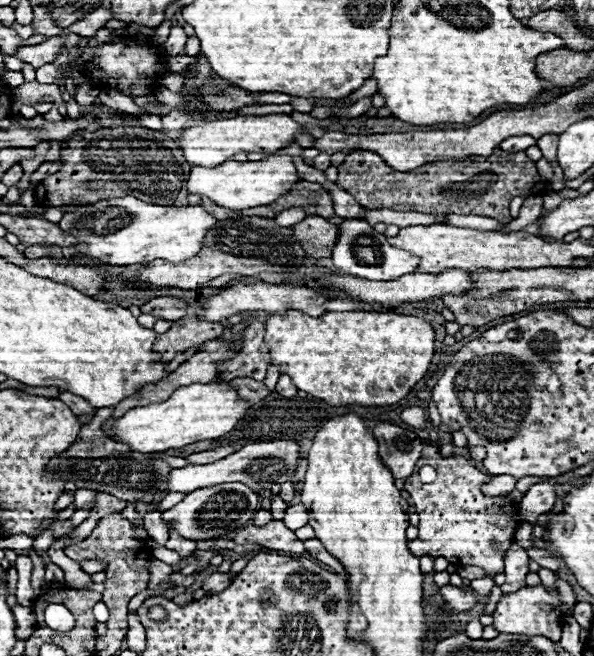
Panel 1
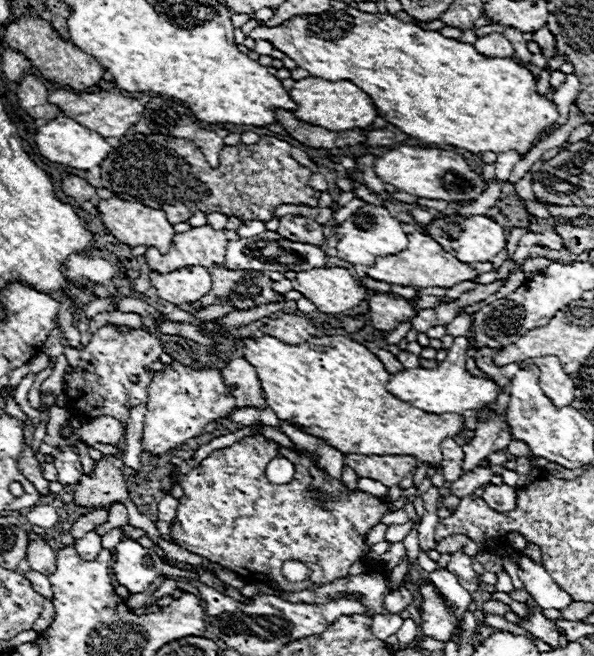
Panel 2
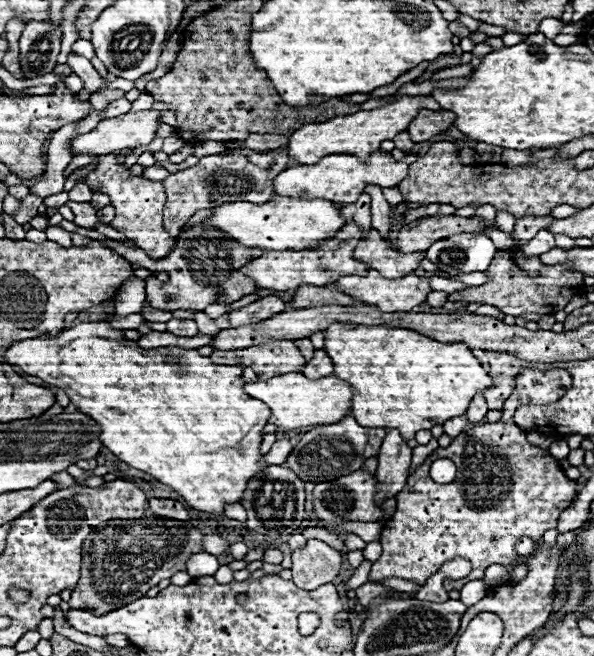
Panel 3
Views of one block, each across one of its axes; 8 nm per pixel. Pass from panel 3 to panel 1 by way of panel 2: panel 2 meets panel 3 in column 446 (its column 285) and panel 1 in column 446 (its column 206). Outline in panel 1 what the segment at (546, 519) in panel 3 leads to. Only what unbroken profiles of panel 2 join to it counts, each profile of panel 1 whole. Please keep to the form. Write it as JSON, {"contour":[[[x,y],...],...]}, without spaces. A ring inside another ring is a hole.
{"contour":[[[424,444],[422,456],[416,462],[416,470],[404,480],[404,490],[412,496],[416,512],[420,514],[418,538],[408,542],[408,550],[418,558],[446,558],[454,566],[480,566],[494,576],[504,570],[504,554],[514,540],[514,532],[522,524],[518,502],[510,496],[486,496],[480,494],[480,486],[490,478],[478,470],[464,456],[442,458],[438,446]],[[422,466],[432,466],[436,470],[436,480],[432,484],[422,484],[418,472]],[[492,542],[498,542],[498,550],[492,550]]]}

